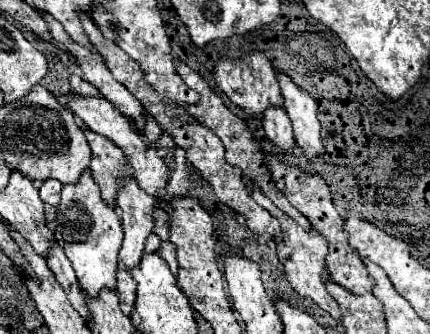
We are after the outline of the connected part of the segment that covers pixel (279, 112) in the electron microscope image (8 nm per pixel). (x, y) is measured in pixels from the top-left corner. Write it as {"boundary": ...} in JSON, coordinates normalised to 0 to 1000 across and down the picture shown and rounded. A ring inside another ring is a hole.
{"boundary":[[[630,317],[612,341],[612,383],[616,383],[621,413],[630,413],[635,431],[644,431],[653,449],[672,455],[681,443],[681,431],[686,431],[681,383],[677,383],[672,347],[658,335],[658,323]]]}

